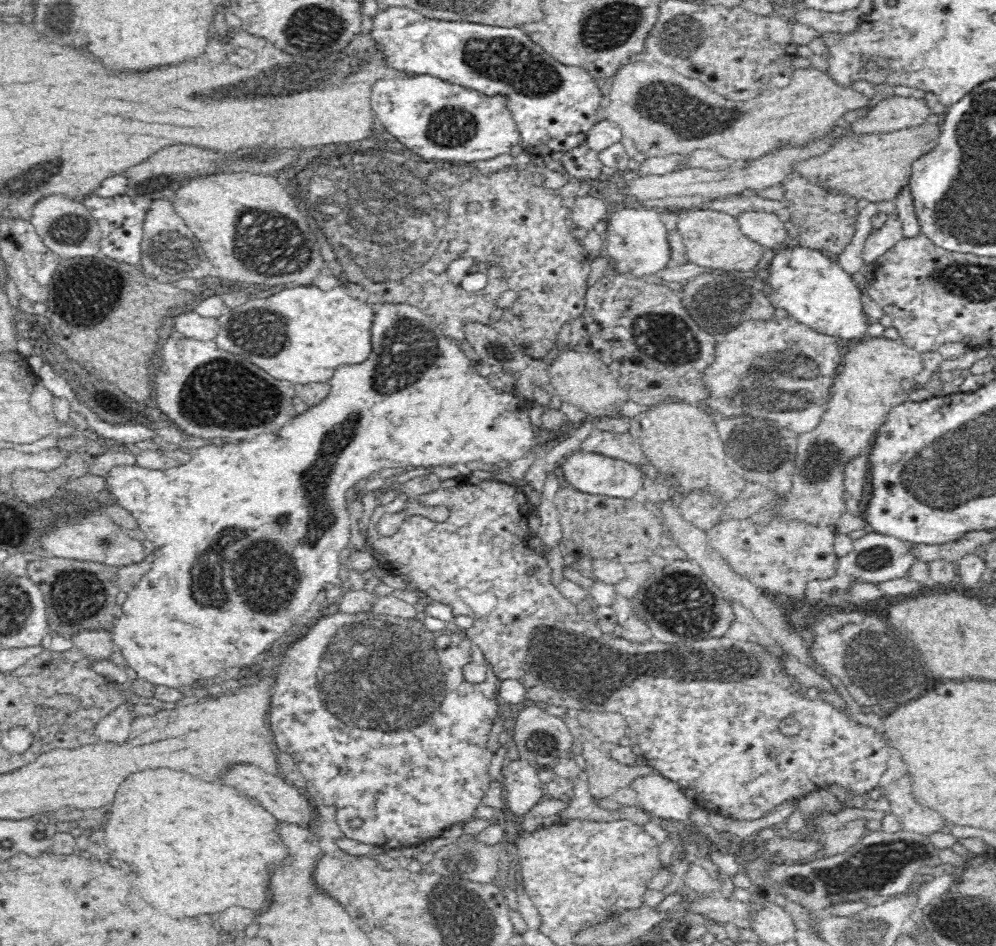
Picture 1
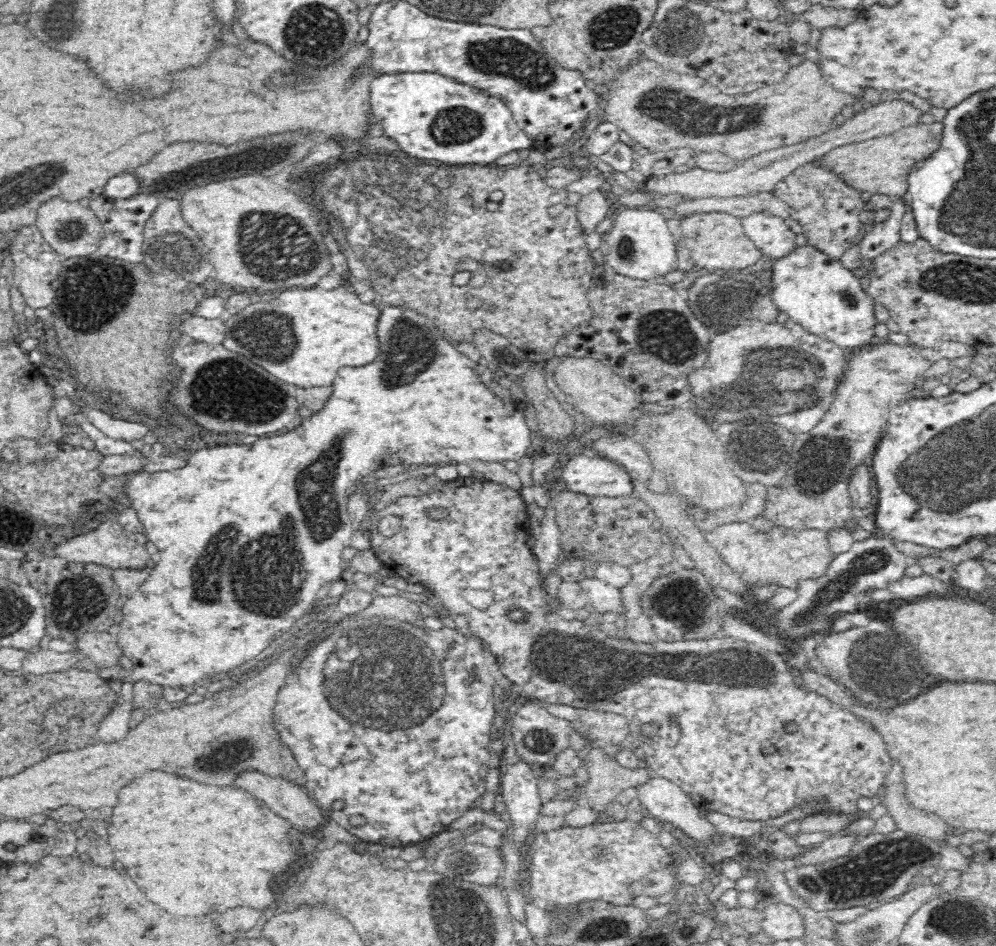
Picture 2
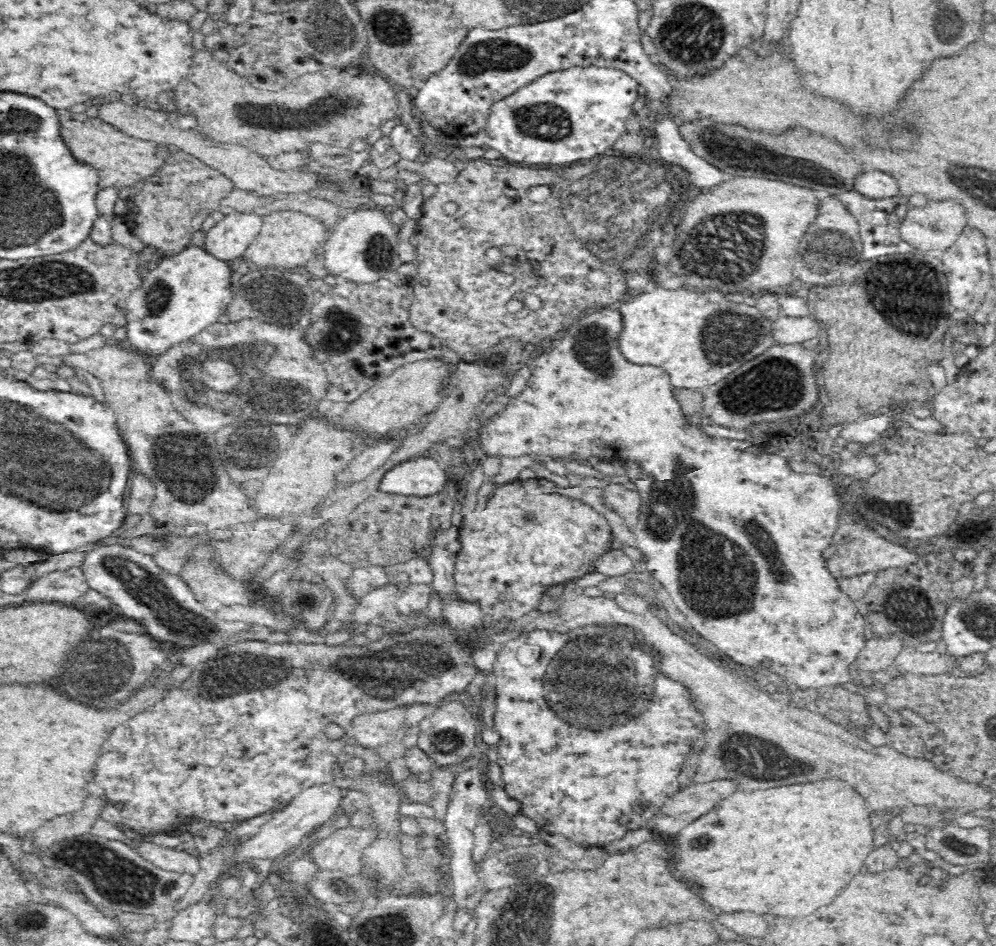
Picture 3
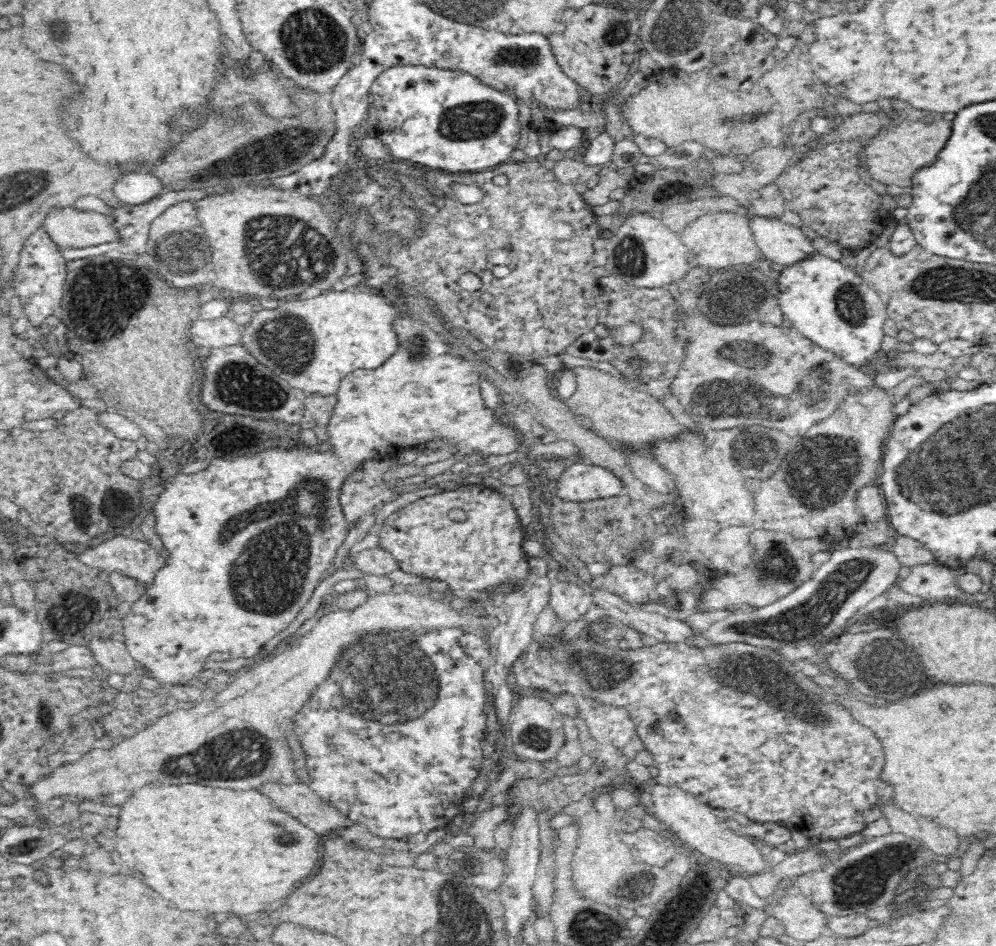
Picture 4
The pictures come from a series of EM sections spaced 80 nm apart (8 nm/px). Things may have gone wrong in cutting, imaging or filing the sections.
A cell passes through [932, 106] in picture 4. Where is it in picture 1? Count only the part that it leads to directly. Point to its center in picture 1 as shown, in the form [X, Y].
[941, 38]

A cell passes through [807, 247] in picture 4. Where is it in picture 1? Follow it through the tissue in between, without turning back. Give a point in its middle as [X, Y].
[766, 230]

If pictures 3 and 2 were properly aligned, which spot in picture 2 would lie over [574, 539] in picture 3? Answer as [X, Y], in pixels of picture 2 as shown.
[410, 537]

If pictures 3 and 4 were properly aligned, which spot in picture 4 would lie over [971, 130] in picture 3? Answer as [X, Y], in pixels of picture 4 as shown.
[35, 132]

